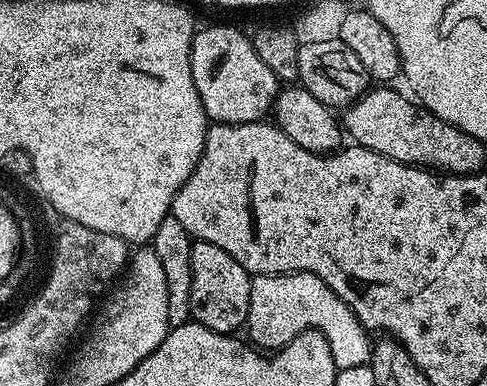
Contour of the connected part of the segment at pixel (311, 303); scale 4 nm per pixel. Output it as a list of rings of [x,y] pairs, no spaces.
[[[260,274],[250,279],[252,296],[248,300],[245,329],[250,330],[249,341],[266,352],[287,346],[305,330],[320,330],[332,348],[334,365],[338,370],[360,368],[370,360],[372,338],[360,320],[315,274]]]

